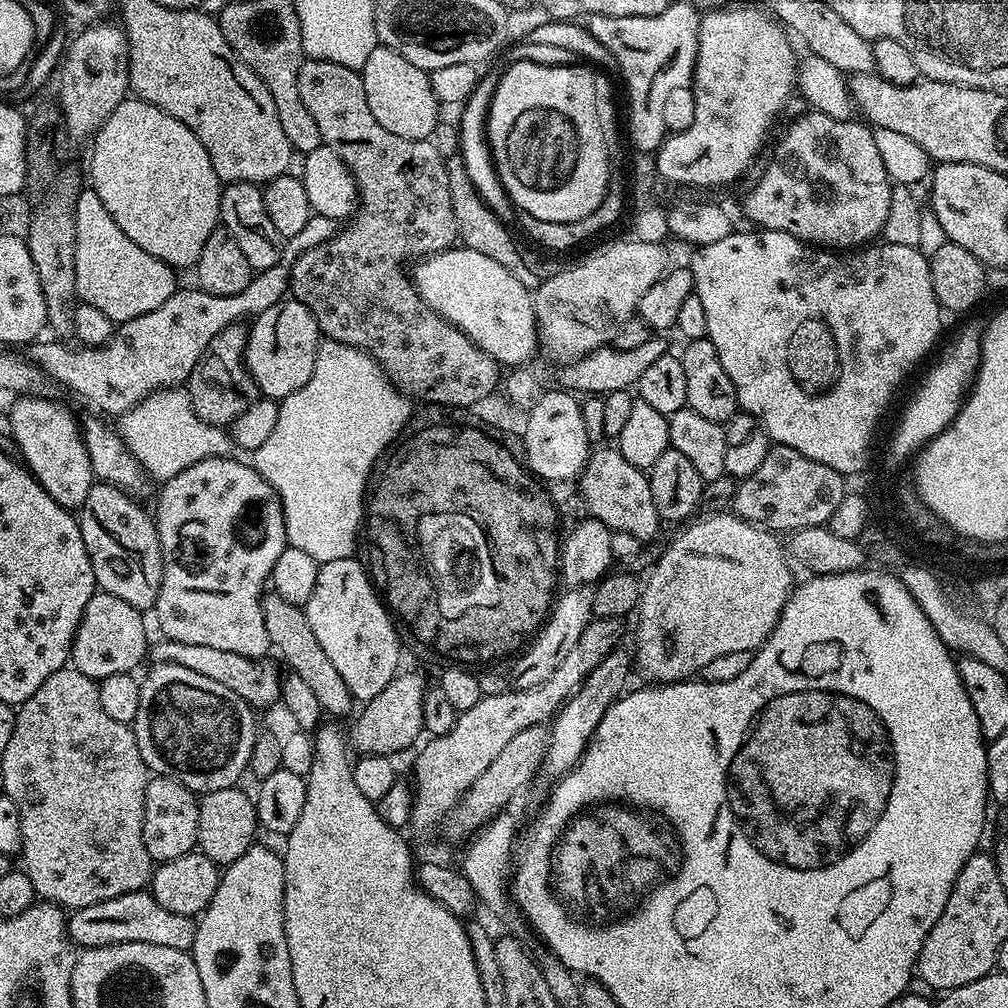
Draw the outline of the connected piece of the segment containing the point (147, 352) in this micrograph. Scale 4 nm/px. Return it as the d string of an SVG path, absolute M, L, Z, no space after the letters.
M314 214L308 219L306 226L302 226L302 230L298 230L298 234L287 237L283 241L283 252L277 264L253 275L250 285L246 286L241 294L214 295L204 292L199 286L191 286L192 288L180 286L177 287L174 294L170 294L170 298L166 298L166 302L162 302L162 306L158 306L158 310L150 310L150 314L142 314L138 318L123 321L113 331L112 337L102 346L67 348L64 345L67 343L56 338L48 338L48 341L45 339L43 342L33 342L27 345L27 359L38 365L44 371L45 377L51 381L52 379L57 380L70 391L77 392L90 407L105 412L105 414L100 414L105 417L119 418L129 412L138 402L146 399L150 393L159 392L161 388L175 388L183 385L187 381L188 375L194 370L198 358L202 358L202 350L206 350L206 346L210 346L210 341L214 339L219 330L224 330L228 325L260 316L271 306L285 299L291 289L293 264L297 258L306 254L306 250L314 250L314 246L322 246L322 242L334 238L337 231L338 222L334 218Z

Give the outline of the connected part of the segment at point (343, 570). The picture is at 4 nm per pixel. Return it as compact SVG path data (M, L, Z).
M358 560L321 564L318 582L314 582L314 594L307 602L306 611L322 650L326 650L338 674L342 674L342 682L346 682L352 697L367 702L382 694L398 675L402 636L397 625L392 625L393 617L378 595L365 565L361 561L360 565Z

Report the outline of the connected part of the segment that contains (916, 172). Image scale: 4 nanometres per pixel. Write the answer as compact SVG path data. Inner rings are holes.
M875 129L875 141L878 154L882 157L882 164L886 166L887 174L893 185L890 190L890 211L886 213L886 222L881 232L883 241L892 245L910 245L919 247L927 257L938 252L939 247L948 242L945 230L931 209L920 209L920 200L904 184L914 184L924 181L930 172L930 161L925 151L910 138L902 134L895 134L894 130ZM900 183L900 184L899 184Z

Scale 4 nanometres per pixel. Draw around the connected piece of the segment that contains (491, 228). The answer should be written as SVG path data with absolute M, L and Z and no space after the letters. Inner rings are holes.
M454 155L448 158L446 163L450 178L450 202L454 206L456 231L463 247L478 250L478 254L486 254L486 258L494 258L494 262L506 266L506 270L510 270L510 274L514 274L514 278L518 278L518 282L522 282L522 286L526 286L529 290L535 289L538 279L536 280L535 274L528 269L523 254L516 249L516 244L512 241L511 234L508 233L509 225L484 203L480 193L472 185L472 179L464 165L463 155Z

